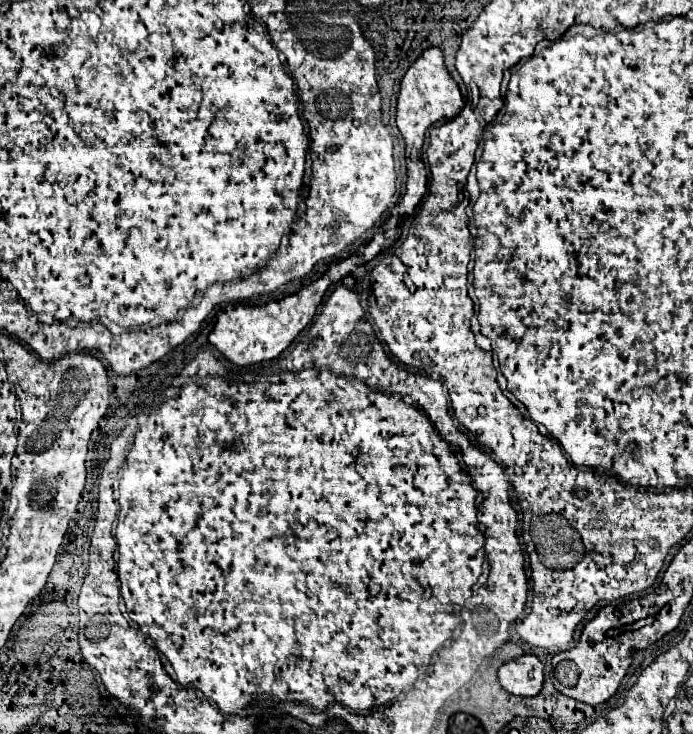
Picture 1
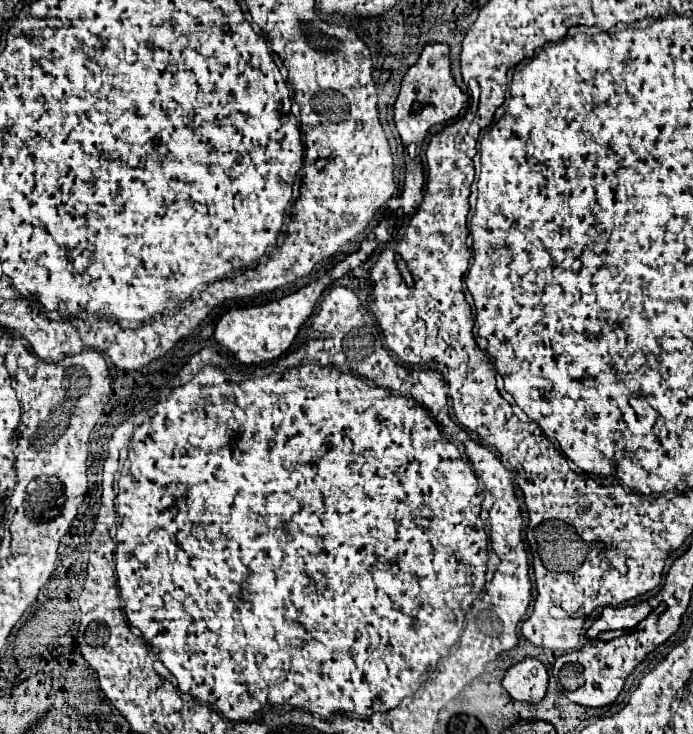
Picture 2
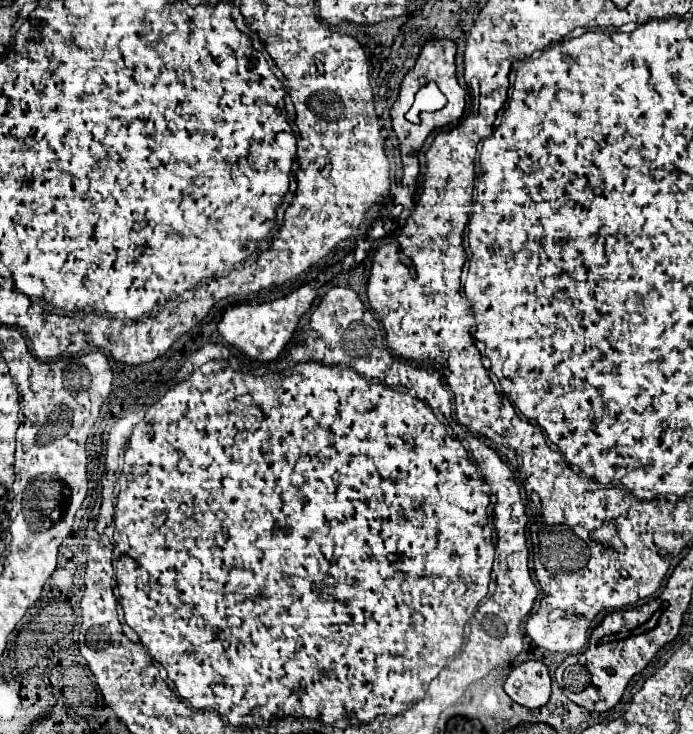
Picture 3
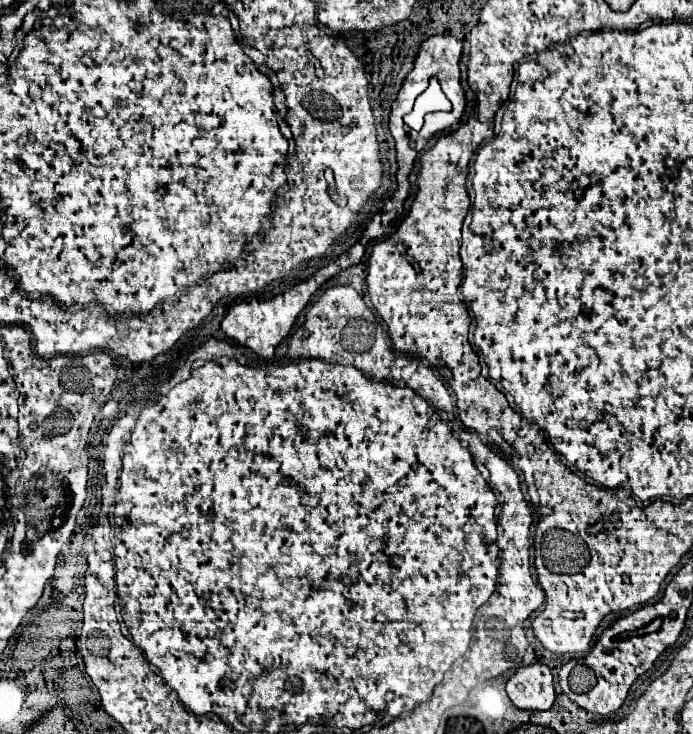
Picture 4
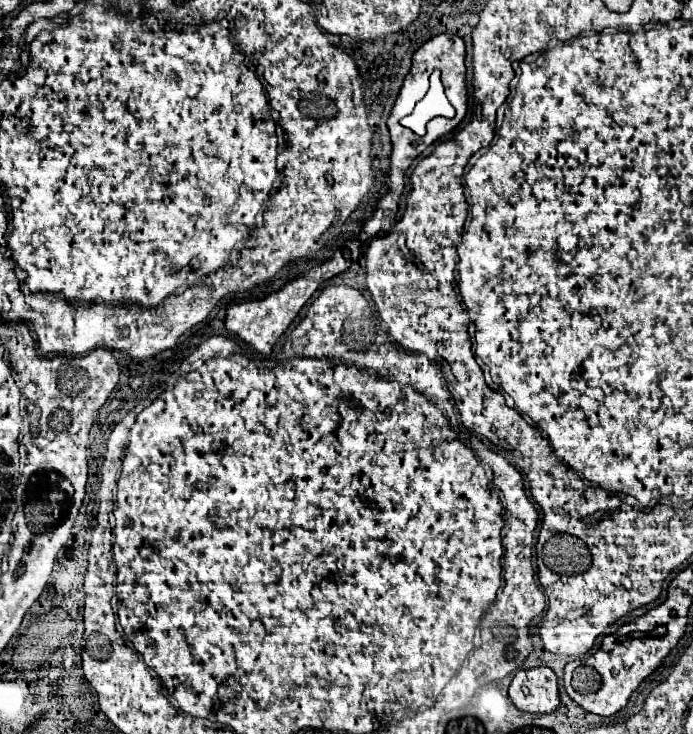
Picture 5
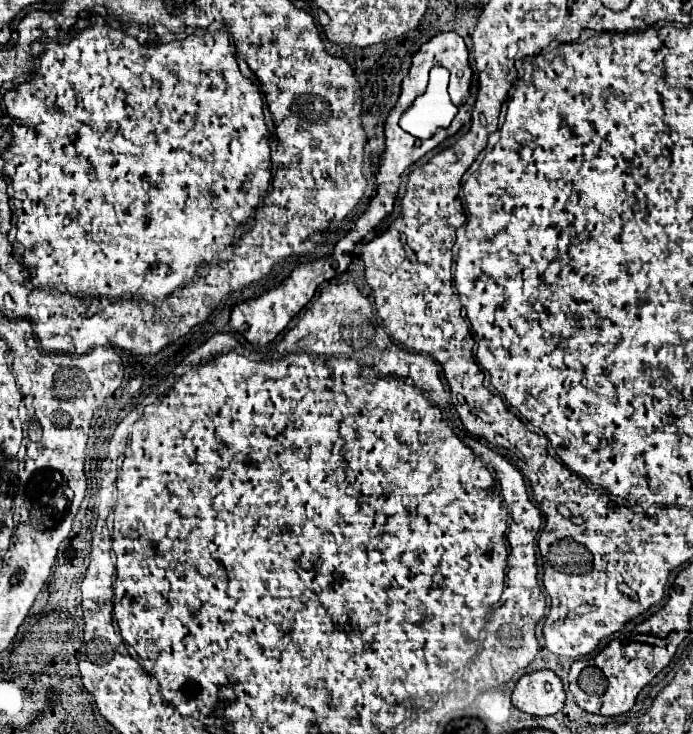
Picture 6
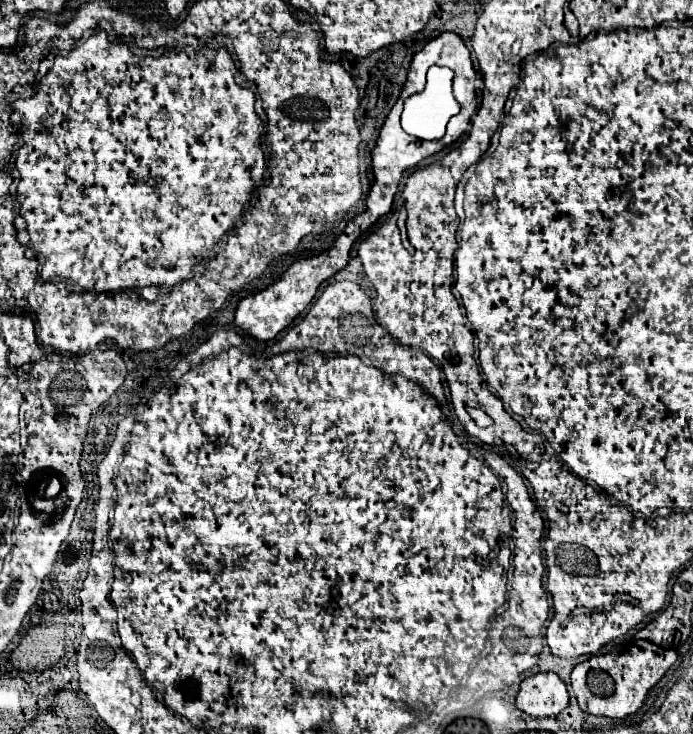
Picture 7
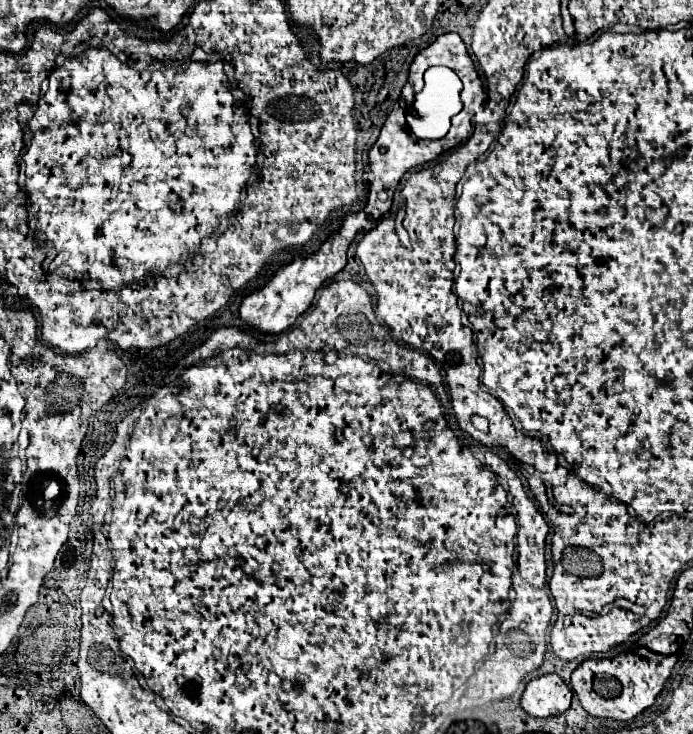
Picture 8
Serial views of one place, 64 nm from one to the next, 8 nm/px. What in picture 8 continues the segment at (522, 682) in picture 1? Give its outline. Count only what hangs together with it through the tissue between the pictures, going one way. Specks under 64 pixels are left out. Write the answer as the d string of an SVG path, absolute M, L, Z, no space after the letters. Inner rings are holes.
M546 674L526 684L520 706L534 718L548 718L566 712L570 708L570 700L572 692L568 684L558 674Z

